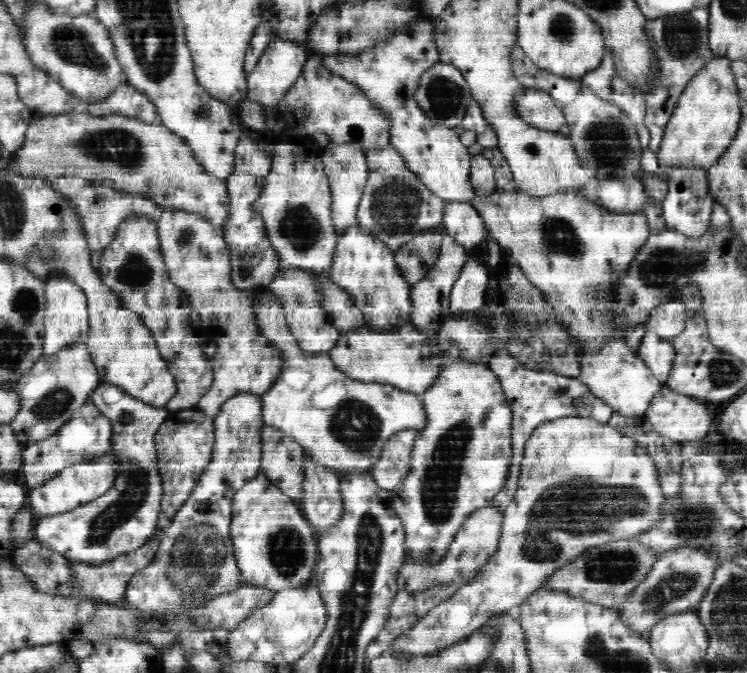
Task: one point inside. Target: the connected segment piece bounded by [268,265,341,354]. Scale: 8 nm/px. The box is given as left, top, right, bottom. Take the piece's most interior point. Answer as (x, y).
(311, 325)

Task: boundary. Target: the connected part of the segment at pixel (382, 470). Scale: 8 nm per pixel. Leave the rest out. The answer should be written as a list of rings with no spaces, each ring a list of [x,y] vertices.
[[[404,429],[385,441],[378,462],[372,466],[371,475],[384,489],[394,490],[409,468],[409,457],[413,444],[419,435],[418,430]]]

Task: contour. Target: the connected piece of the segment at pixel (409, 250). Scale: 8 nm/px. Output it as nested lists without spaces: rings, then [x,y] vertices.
[[[436,230],[417,233],[407,244],[395,251],[396,262],[405,280],[412,285],[425,279],[440,256],[443,235]]]

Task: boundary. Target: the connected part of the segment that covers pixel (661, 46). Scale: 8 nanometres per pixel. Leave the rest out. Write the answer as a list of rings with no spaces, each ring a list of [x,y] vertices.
[[[701,6],[700,8],[691,9],[690,11],[672,13],[664,15],[658,19],[652,19],[652,24],[648,24],[648,32],[652,32],[652,44],[656,44],[656,56],[660,56],[660,64],[664,64],[664,68],[659,68],[658,80],[650,90],[644,90],[646,115],[645,125],[648,128],[651,138],[649,140],[649,148],[654,152],[659,150],[660,143],[663,142],[663,136],[666,131],[667,122],[670,120],[672,113],[675,111],[680,95],[684,92],[693,76],[704,68],[704,64],[713,57],[711,46],[708,43],[710,24],[710,8]]]

